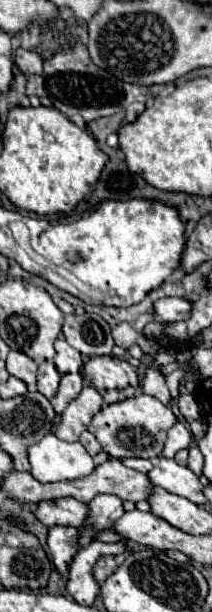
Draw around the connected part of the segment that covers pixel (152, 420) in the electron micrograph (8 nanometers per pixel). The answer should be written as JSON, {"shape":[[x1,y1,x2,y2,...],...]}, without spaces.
{"shape":[[139,393,135,397,129,397,127,401,111,403,101,407,101,411,93,417,89,431,99,439,101,447,117,459,125,457,159,457,163,449,163,441,167,431,175,425,175,415,169,407,165,407,159,399]]}

